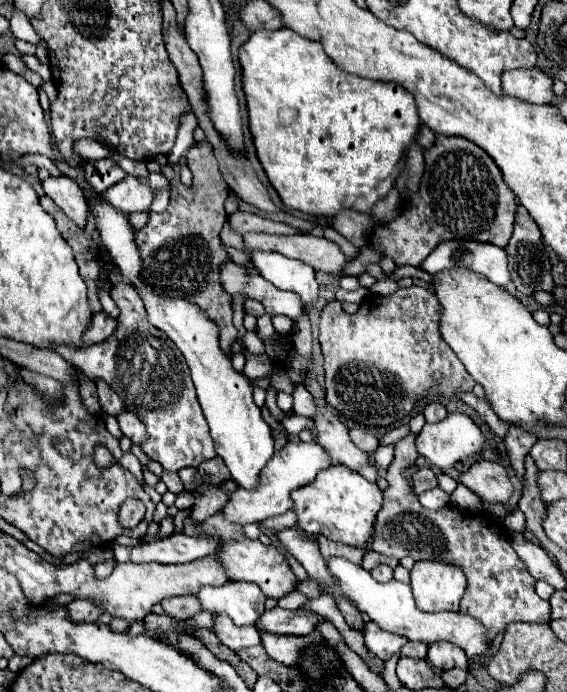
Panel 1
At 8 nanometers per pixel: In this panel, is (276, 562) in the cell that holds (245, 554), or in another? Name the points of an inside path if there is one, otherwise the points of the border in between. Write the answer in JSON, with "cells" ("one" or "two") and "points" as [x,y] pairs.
{"cells":"one","points":[[260,557]]}

